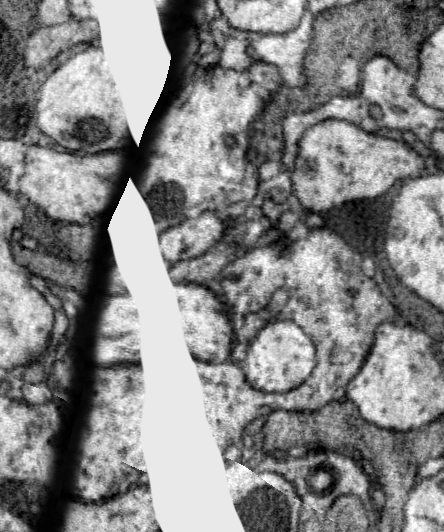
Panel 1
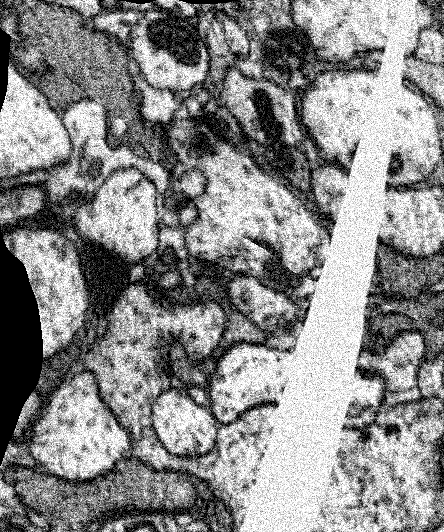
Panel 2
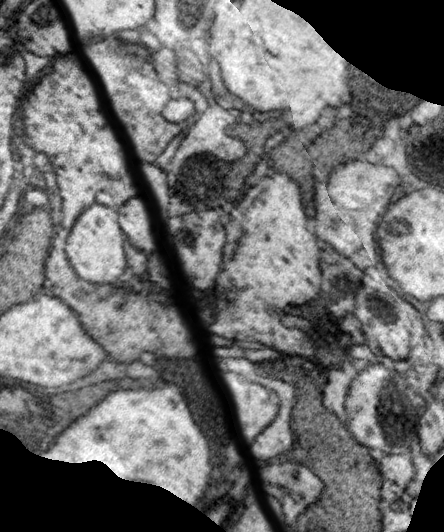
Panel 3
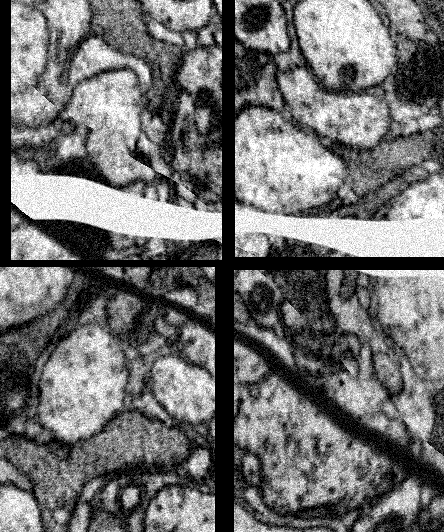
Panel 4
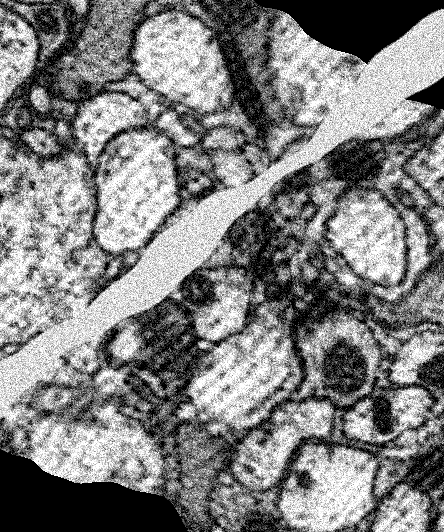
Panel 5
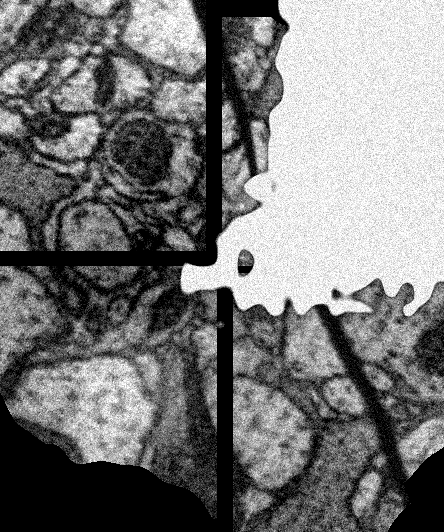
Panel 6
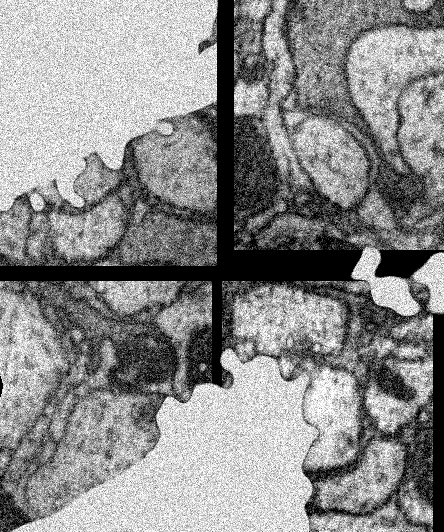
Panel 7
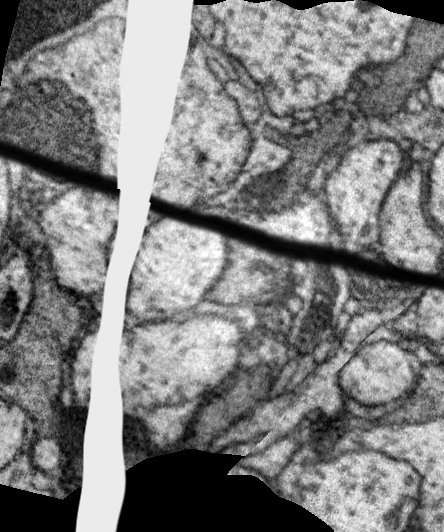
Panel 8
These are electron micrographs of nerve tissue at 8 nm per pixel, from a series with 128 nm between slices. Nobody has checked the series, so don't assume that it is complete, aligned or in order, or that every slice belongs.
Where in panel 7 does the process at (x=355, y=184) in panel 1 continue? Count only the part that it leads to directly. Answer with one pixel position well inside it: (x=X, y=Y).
(x=336, y=162)

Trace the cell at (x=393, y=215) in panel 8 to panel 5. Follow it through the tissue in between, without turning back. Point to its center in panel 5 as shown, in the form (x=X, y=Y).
(x=263, y=457)

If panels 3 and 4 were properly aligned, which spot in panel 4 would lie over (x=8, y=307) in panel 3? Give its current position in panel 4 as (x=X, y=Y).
(x=96, y=436)

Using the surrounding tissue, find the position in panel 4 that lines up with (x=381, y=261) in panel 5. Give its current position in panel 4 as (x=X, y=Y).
(x=126, y=89)

